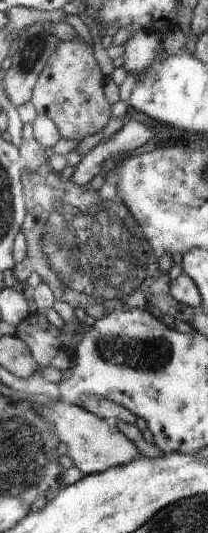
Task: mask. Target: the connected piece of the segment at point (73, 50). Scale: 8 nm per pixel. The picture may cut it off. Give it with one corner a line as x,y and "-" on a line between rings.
76,33
69,41
61,40
58,49
51,55
49,63
34,85
32,103
37,114
48,115
58,127
61,137
81,141
87,135
103,129
111,117
111,109
105,101
105,77
87,47
84,39

